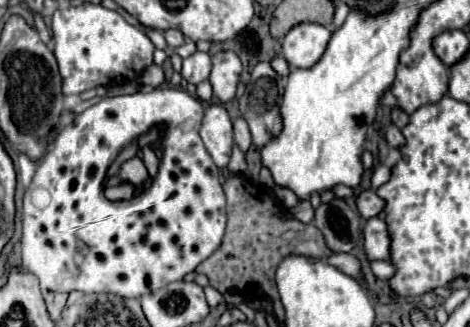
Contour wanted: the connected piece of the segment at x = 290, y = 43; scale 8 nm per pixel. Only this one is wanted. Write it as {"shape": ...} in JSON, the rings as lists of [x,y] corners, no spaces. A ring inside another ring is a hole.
{"shape":[[[299,23],[283,37],[283,57],[291,67],[313,67],[329,43],[331,31],[317,23]]]}

